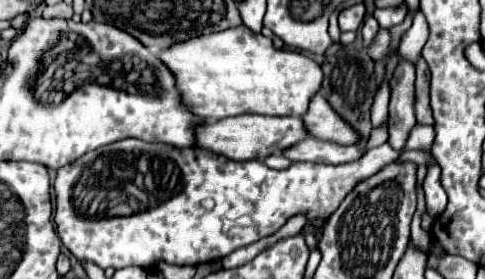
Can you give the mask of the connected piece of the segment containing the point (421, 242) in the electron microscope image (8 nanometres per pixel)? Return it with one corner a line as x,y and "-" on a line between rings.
416,187
417,192
417,209
411,222
411,240
422,251
430,250
430,235
421,228
421,216
426,211
426,202
423,188

